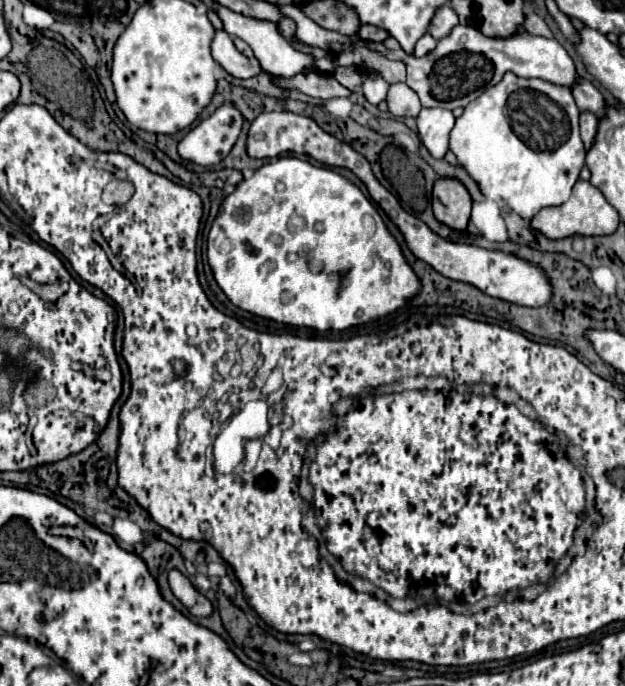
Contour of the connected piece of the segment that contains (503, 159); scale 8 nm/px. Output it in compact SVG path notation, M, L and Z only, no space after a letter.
M506 73L500 83L488 87L480 97L466 105L450 133L450 149L486 197L500 197L514 213L524 219L532 219L544 207L566 203L574 183L578 181L586 155L578 131L578 115L580 111L568 87L554 85L544 79L524 79L514 73Z

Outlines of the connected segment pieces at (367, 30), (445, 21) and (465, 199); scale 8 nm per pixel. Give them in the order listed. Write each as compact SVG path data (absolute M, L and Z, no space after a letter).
M362 25L362 29L360 29L360 37L382 43L382 41L386 41L386 39L390 37L390 33L384 31L384 29L380 29L380 27L374 27L374 25Z
M446 3L442 7L436 9L432 21L430 21L430 27L428 27L428 33L434 37L434 39L442 39L444 35L448 35L448 31L458 25L458 19L456 19L456 13L452 11L452 7Z
M442 177L434 183L432 209L434 209L434 217L440 223L456 231L464 231L470 219L470 207L472 207L472 199L468 189L462 185L462 181L454 177Z

